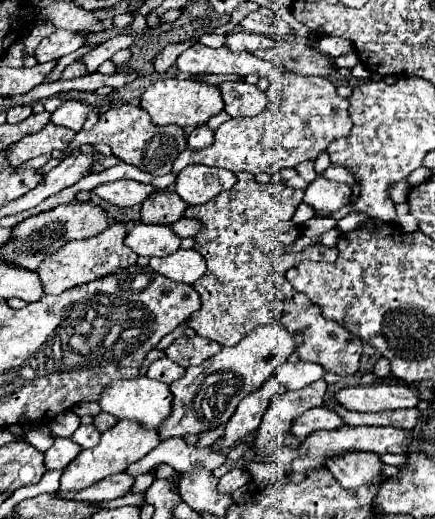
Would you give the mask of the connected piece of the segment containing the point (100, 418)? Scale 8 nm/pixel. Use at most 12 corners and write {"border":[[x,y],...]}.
{"border":[[99,413],[95,427],[103,433],[117,425],[117,417]]}

